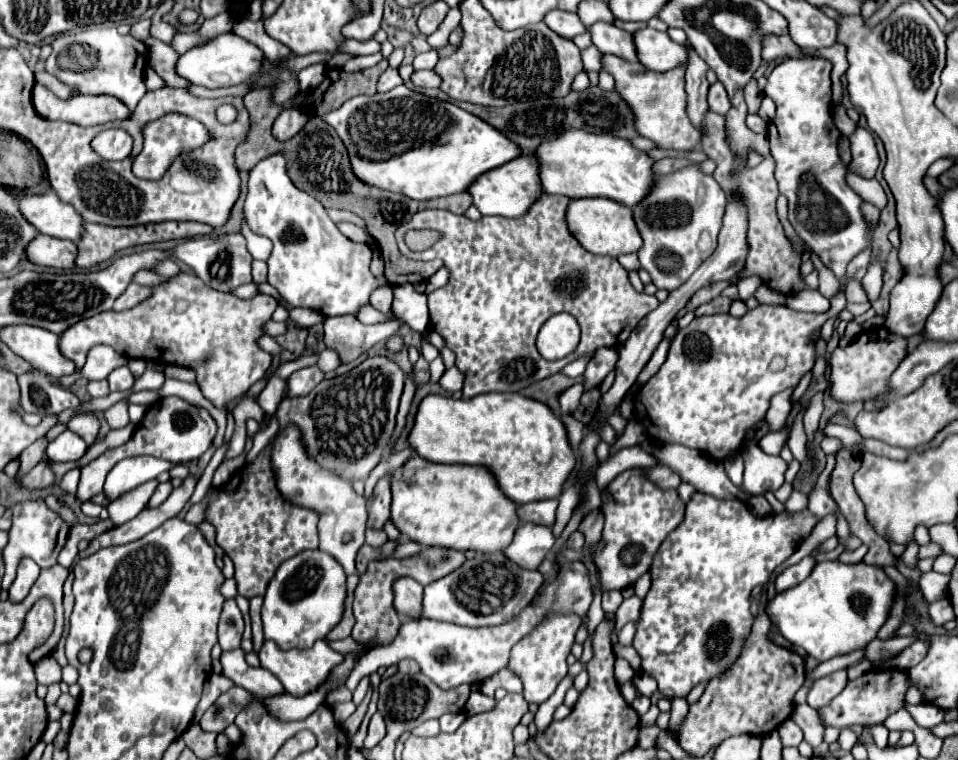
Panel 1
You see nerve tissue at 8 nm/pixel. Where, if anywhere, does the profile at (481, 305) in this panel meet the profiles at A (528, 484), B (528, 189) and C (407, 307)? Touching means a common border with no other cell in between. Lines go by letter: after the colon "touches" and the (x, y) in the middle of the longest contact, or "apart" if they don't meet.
A: touches (491, 393)
B: touches (515, 217)
C: touches (428, 311)

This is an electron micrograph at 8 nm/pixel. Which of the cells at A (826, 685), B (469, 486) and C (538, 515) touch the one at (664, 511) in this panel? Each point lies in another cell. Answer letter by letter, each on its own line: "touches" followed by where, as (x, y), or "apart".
A: apart
B: apart
C: apart

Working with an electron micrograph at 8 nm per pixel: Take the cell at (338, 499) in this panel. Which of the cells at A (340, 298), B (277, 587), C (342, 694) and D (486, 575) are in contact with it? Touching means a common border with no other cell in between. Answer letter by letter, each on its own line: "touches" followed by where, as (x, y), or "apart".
A: apart
B: touches (335, 560)
C: apart
D: apart

